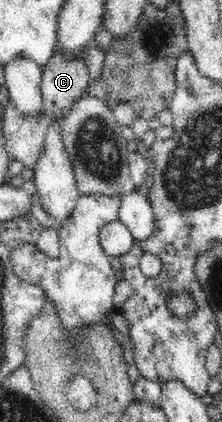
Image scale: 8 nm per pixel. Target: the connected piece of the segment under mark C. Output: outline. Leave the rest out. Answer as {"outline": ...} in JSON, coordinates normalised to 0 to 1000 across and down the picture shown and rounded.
{"outline":[[[252,111],[243,130],[203,152],[203,161],[189,161],[185,211],[198,230],[207,280],[284,282],[320,261],[329,244],[365,237],[387,223],[387,209],[410,187],[401,185],[401,166],[374,142],[383,137],[369,123],[356,133],[320,135],[315,142],[302,142],[302,135],[284,135],[284,126],[266,121],[266,111]]]}

